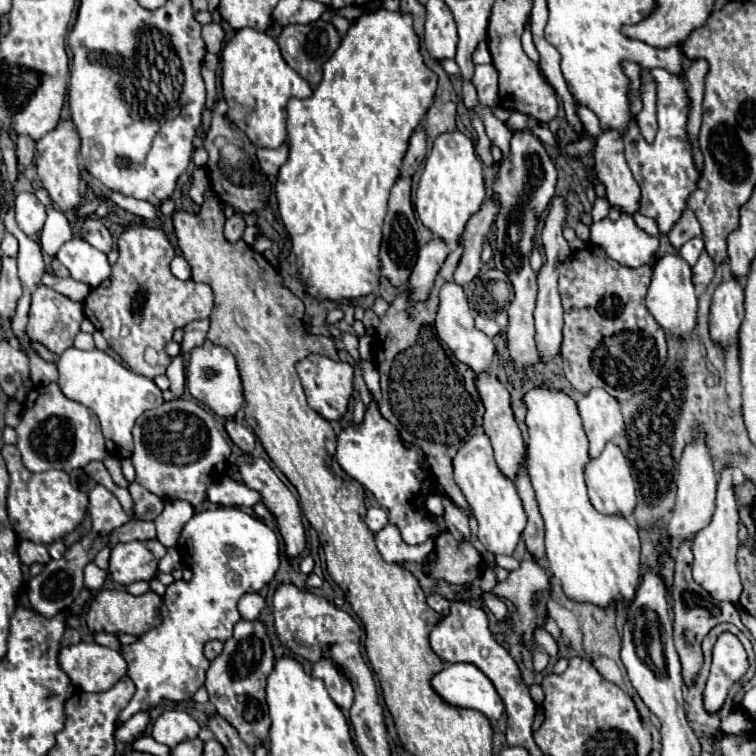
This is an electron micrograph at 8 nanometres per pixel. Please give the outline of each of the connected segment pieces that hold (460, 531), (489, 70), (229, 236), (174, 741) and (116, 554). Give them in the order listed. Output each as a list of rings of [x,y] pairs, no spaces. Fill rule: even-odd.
[[[444,494],[442,496],[442,502],[444,502],[444,520],[446,520],[446,526],[450,530],[450,534],[456,538],[456,540],[470,540],[470,526],[468,526],[468,516],[464,512],[460,512],[456,506],[452,506],[450,498]]]
[[[492,64],[476,66],[474,86],[478,90],[478,100],[482,100],[482,104],[498,104],[498,72]]]
[[[236,212],[230,220],[226,220],[226,226],[224,226],[224,238],[228,242],[238,242],[242,238],[242,232],[246,228],[246,222],[242,218],[240,212]]]
[[[168,710],[160,714],[152,726],[152,738],[170,748],[178,746],[184,740],[196,738],[198,732],[200,732],[198,722],[188,712],[182,710]]]
[[[134,540],[128,544],[114,544],[110,554],[110,576],[118,584],[132,584],[150,580],[158,572],[158,560],[166,554],[166,546],[158,540]]]

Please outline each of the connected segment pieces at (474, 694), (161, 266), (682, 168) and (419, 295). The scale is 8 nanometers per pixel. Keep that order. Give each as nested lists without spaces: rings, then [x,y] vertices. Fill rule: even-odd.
[[[446,664],[446,668],[432,678],[432,686],[452,706],[478,710],[488,720],[498,720],[504,714],[504,702],[498,696],[494,684],[474,664]]]
[[[138,226],[124,230],[118,236],[120,256],[112,266],[114,282],[108,288],[94,288],[84,300],[84,314],[96,330],[108,340],[110,348],[122,356],[122,360],[146,378],[154,378],[166,372],[170,358],[164,346],[172,340],[178,324],[188,324],[196,318],[208,318],[214,306],[212,290],[206,284],[192,280],[182,282],[170,272],[170,260],[176,256],[166,234],[158,228]],[[154,348],[158,352],[158,364],[150,366],[144,360],[144,350]]]
[[[654,68],[650,70],[654,80],[658,82],[658,134],[654,144],[646,144],[642,140],[636,124],[632,122],[624,134],[624,154],[626,162],[638,180],[642,184],[642,200],[640,200],[640,214],[650,216],[658,222],[660,232],[668,234],[670,228],[680,218],[682,210],[686,208],[686,200],[690,192],[696,188],[698,170],[694,168],[692,160],[692,146],[686,134],[686,122],[690,112],[690,98],[686,94],[686,80],[684,76],[672,76],[666,70]]]
[[[432,238],[430,242],[426,242],[422,248],[420,248],[420,254],[418,254],[418,262],[414,266],[414,272],[410,276],[410,296],[412,300],[426,300],[432,284],[434,284],[434,278],[440,270],[440,266],[444,264],[446,256],[448,256],[450,248],[444,240],[440,238]]]

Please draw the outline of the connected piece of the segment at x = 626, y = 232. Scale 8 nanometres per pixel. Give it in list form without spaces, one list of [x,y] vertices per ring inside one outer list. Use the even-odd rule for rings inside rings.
[[[620,214],[616,222],[610,218],[594,222],[590,226],[590,242],[602,246],[612,260],[630,268],[654,264],[658,252],[658,236],[640,230],[626,214]]]

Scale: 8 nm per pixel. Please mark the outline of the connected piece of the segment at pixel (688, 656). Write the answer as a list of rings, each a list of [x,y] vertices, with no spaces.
[[[684,540],[676,554],[674,554],[674,580],[670,588],[670,606],[674,612],[674,642],[678,642],[678,654],[682,662],[682,678],[684,686],[692,686],[702,670],[702,640],[708,636],[710,628],[714,628],[720,622],[730,622],[730,624],[740,624],[740,614],[730,602],[718,602],[714,600],[702,586],[698,586],[692,578],[692,550],[690,550],[690,540]]]

